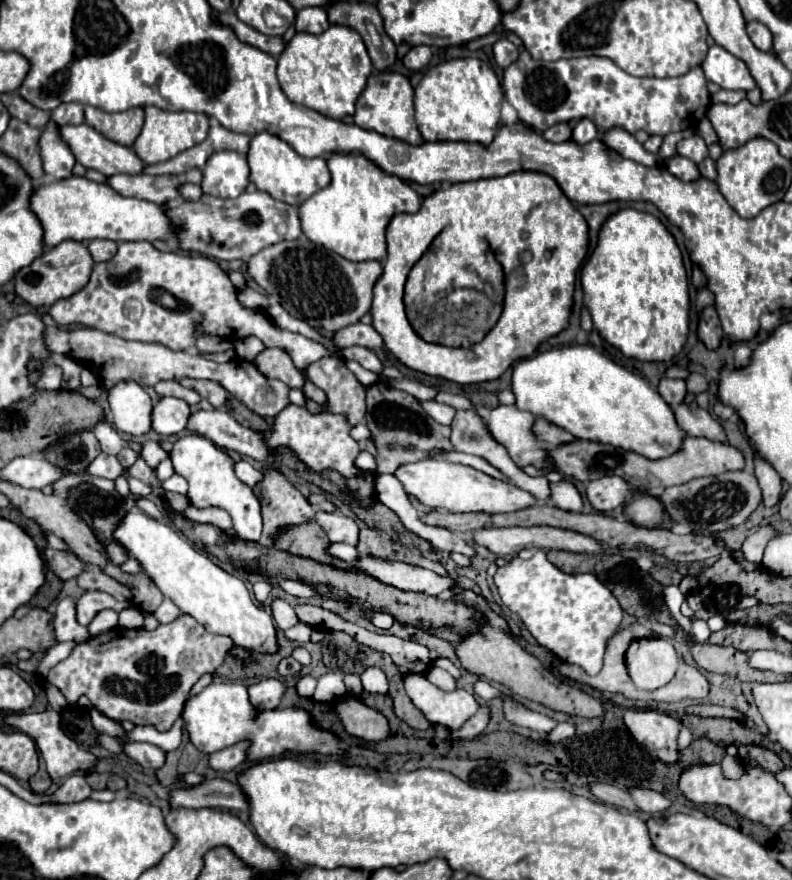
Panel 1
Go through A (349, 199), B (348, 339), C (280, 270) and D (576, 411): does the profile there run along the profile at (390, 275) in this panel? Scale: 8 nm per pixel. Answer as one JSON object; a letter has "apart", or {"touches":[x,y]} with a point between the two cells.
{"A":{"touches":[390,221]},"B":{"touches":[379,335]},"C":{"touches":[375,284]},"D":{"touches":[523,358]}}

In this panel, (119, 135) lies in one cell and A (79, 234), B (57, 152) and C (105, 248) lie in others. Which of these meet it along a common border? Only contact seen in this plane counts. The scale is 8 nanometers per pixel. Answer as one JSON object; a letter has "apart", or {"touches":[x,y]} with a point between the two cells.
{"A":"apart","B":"apart","C":"apart"}

